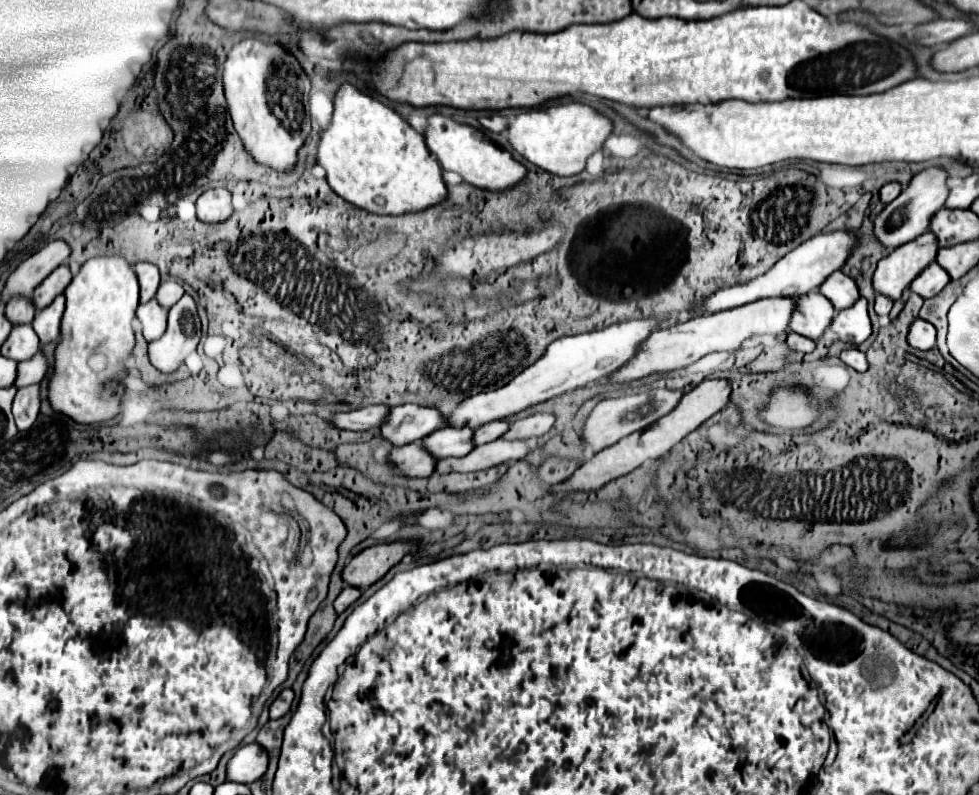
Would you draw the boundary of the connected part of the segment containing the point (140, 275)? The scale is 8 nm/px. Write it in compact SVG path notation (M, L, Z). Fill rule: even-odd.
M139 262L133 268L135 268L137 280L139 280L139 288L141 288L139 302L145 304L155 296L157 288L159 288L159 270L157 270L157 266L153 266L149 262Z

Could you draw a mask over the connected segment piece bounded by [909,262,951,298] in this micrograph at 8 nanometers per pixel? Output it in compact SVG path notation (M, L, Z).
M933 262L911 282L909 288L921 298L933 298L949 284L949 280L949 274L937 262Z

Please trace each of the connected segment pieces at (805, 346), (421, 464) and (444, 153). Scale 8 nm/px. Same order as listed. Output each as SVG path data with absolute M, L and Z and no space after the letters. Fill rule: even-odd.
M793 332L787 336L787 344L795 352L813 352L815 350L815 342L813 340L809 340L809 338L801 336L801 334L793 334Z
M421 442L395 448L387 460L405 478L427 478L435 472L435 464L437 464L437 460L421 448Z
M443 114L429 116L429 130L425 134L425 142L427 142L429 152L443 166L443 170L453 170L453 172L461 174L465 182L469 182L477 188L483 188L483 190L491 190L491 192L509 190L515 184L519 184L527 174L525 166L521 162L517 162L511 156L511 152L497 148L487 138L485 132L475 130L471 126L465 126L465 124L457 124Z

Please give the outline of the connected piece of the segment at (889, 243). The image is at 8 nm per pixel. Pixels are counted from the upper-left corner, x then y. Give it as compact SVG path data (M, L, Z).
M933 166L933 168L925 168L919 174L915 174L909 186L891 204L887 204L883 212L875 218L875 236L881 240L881 244L887 246L887 252L927 232L933 214L945 206L947 194L949 194L949 188L947 188L947 170L945 168Z

